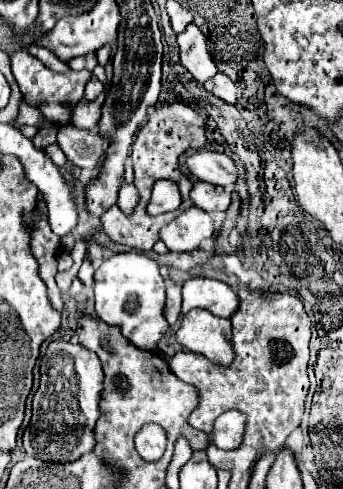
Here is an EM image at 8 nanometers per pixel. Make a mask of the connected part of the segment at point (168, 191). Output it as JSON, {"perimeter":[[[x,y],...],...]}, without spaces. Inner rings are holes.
{"perimeter":[[[158,179],[152,191],[152,199],[148,203],[148,213],[150,215],[160,215],[168,211],[176,211],[182,203],[178,185],[170,179]]]}

